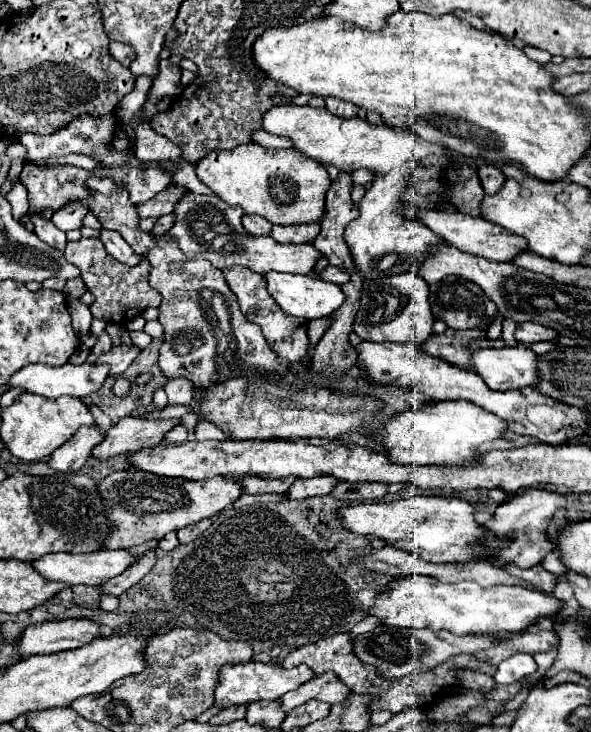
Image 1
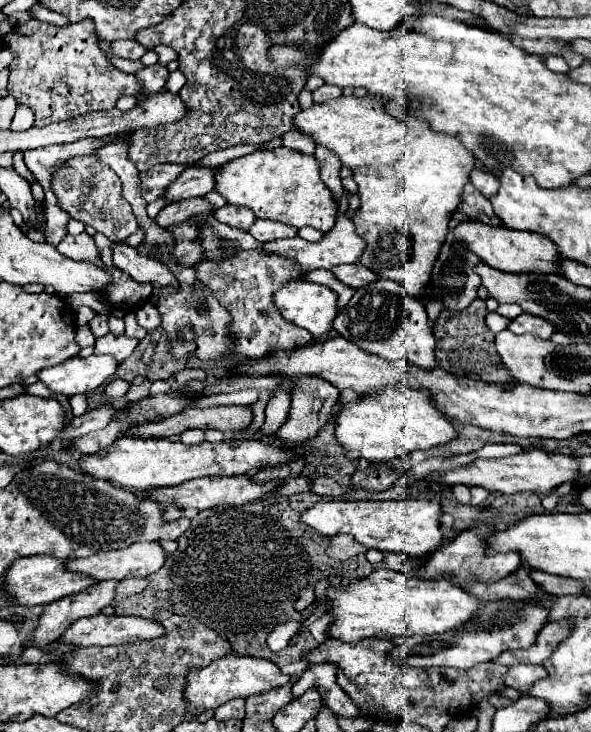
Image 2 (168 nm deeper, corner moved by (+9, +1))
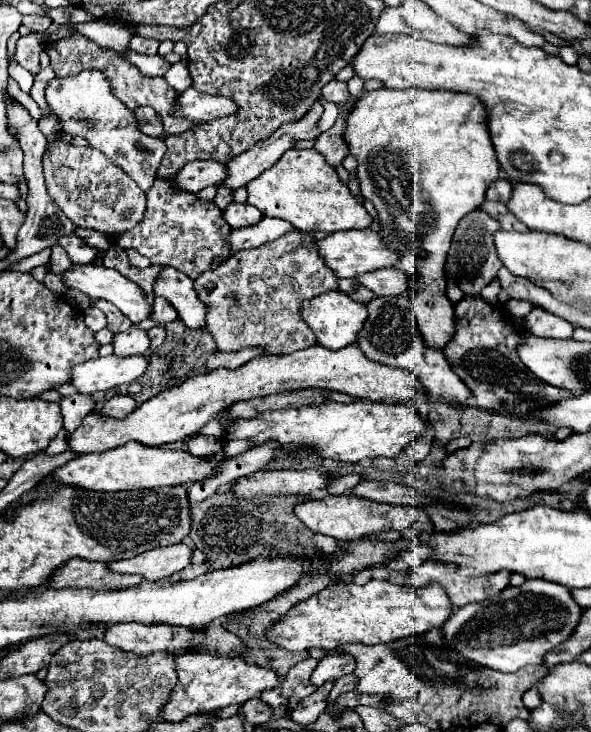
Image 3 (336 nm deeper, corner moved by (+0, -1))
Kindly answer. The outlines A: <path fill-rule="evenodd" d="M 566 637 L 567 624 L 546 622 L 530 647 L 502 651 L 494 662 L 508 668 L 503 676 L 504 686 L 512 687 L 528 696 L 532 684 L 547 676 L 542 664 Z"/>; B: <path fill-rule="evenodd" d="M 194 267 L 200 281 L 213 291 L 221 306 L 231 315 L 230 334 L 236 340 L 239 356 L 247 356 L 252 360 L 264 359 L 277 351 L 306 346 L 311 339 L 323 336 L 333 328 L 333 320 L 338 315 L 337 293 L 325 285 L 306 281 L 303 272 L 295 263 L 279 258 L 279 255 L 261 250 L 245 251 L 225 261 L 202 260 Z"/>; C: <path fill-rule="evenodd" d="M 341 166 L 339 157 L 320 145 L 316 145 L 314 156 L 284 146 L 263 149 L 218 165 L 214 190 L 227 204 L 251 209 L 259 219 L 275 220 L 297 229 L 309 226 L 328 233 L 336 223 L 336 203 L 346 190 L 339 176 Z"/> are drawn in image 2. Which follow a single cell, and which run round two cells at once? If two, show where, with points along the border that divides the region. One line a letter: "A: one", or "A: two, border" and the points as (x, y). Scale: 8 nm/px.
A: two, border (541, 664), (515, 663), (511, 664), (508, 668)
B: two, border (302, 277), (286, 281), (271, 296), (272, 303), (282, 316), (306, 329), (314, 337)
C: two, border (314, 156), (317, 161), (320, 180), (336, 202)

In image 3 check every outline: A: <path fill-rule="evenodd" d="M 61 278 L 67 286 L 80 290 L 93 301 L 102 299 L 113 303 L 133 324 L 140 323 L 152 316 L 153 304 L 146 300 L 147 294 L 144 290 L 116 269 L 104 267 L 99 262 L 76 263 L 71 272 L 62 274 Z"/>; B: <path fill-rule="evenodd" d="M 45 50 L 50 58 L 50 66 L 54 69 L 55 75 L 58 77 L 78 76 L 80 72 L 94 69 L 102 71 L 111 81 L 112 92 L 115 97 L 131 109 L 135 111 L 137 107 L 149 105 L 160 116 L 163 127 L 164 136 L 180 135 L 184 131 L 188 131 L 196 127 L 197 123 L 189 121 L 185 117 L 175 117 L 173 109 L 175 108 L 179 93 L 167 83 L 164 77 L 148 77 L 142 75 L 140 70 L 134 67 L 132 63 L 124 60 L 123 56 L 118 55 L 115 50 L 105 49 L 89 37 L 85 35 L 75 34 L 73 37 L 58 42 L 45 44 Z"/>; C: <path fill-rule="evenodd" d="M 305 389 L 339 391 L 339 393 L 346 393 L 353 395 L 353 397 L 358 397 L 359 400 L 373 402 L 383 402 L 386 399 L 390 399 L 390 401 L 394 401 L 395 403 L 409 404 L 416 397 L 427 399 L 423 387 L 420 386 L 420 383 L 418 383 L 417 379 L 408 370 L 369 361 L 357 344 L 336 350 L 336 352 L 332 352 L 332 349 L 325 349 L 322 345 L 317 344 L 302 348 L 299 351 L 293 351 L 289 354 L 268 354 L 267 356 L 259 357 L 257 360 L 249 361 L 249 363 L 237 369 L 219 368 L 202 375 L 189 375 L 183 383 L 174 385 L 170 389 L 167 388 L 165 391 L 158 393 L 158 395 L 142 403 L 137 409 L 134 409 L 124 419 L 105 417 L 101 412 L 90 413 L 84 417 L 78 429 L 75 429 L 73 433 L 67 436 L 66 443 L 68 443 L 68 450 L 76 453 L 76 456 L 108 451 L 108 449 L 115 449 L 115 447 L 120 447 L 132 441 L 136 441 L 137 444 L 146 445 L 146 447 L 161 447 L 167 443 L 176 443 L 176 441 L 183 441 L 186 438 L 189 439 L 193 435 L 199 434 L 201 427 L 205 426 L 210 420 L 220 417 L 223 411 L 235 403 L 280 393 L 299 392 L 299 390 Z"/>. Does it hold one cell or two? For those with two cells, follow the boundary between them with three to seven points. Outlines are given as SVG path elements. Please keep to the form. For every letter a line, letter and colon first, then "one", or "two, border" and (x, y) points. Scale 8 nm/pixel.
A: one
B: one
C: one

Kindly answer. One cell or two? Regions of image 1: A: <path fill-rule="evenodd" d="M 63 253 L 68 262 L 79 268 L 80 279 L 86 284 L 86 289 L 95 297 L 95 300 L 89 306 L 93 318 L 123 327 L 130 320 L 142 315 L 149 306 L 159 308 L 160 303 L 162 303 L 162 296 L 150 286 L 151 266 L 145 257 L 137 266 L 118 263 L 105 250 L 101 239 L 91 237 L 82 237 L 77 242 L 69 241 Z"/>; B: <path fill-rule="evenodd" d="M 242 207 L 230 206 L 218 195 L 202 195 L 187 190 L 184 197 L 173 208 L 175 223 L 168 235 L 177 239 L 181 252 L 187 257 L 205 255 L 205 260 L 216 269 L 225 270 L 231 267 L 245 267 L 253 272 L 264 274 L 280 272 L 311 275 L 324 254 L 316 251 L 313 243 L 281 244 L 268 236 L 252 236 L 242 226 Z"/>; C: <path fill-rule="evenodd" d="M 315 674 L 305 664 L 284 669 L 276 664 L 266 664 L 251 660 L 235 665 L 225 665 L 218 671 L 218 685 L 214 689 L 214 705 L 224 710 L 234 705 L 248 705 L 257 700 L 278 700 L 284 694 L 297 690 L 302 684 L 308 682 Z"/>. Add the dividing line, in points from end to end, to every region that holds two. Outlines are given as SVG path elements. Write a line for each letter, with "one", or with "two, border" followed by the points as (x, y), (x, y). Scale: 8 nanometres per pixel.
A: one
B: one
C: one

